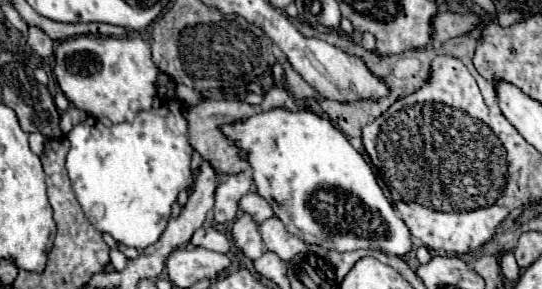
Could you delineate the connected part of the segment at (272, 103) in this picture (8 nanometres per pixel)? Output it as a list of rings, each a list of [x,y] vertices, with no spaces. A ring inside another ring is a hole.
[[[273,85],[265,97],[263,97],[263,103],[261,105],[249,105],[245,101],[239,101],[239,99],[203,99],[199,105],[195,107],[187,107],[185,109],[185,119],[189,119],[189,141],[191,141],[191,147],[195,151],[201,153],[201,157],[205,161],[211,161],[213,167],[217,167],[217,171],[221,175],[233,175],[233,173],[251,173],[251,165],[247,161],[247,157],[243,155],[243,151],[233,145],[221,131],[223,125],[231,125],[231,123],[239,123],[239,121],[245,121],[257,113],[263,113],[263,111],[269,111],[269,109],[275,109],[275,107],[285,107],[285,101],[291,97],[291,91],[287,87],[281,87],[281,85]]]

